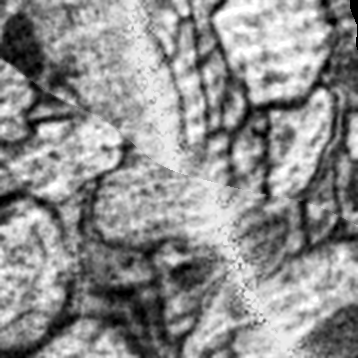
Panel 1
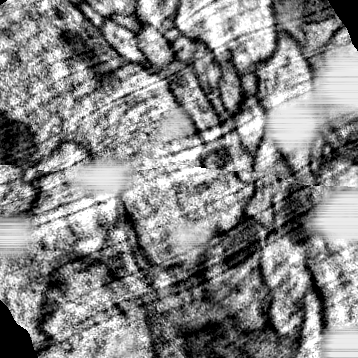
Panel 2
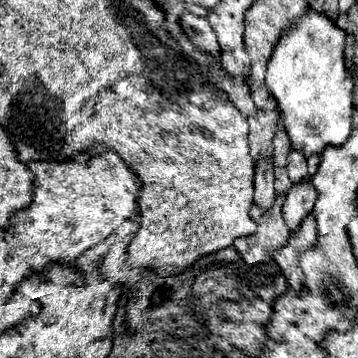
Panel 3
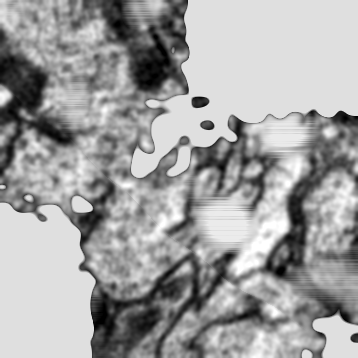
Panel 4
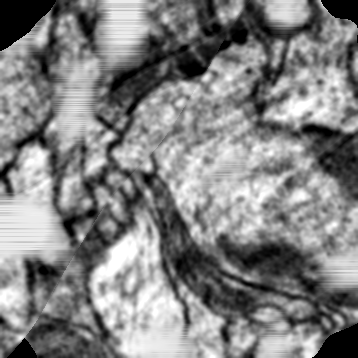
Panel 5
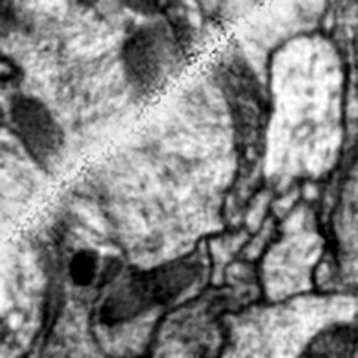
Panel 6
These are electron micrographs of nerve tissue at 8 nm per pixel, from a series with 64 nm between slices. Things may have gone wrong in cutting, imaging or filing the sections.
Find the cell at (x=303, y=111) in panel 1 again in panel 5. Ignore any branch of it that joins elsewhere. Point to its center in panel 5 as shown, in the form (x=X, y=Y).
(x=29, y=173)

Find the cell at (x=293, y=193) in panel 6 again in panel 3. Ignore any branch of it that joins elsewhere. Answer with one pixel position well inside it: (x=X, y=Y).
(x=297, y=169)

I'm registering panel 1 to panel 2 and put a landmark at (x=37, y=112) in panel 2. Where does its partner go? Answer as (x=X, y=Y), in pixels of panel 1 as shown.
(x=60, y=51)

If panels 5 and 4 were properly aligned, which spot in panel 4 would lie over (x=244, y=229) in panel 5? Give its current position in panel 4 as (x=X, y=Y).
(x=119, y=84)

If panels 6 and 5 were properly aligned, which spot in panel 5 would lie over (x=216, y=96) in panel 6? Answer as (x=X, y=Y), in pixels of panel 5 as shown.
(x=194, y=228)

